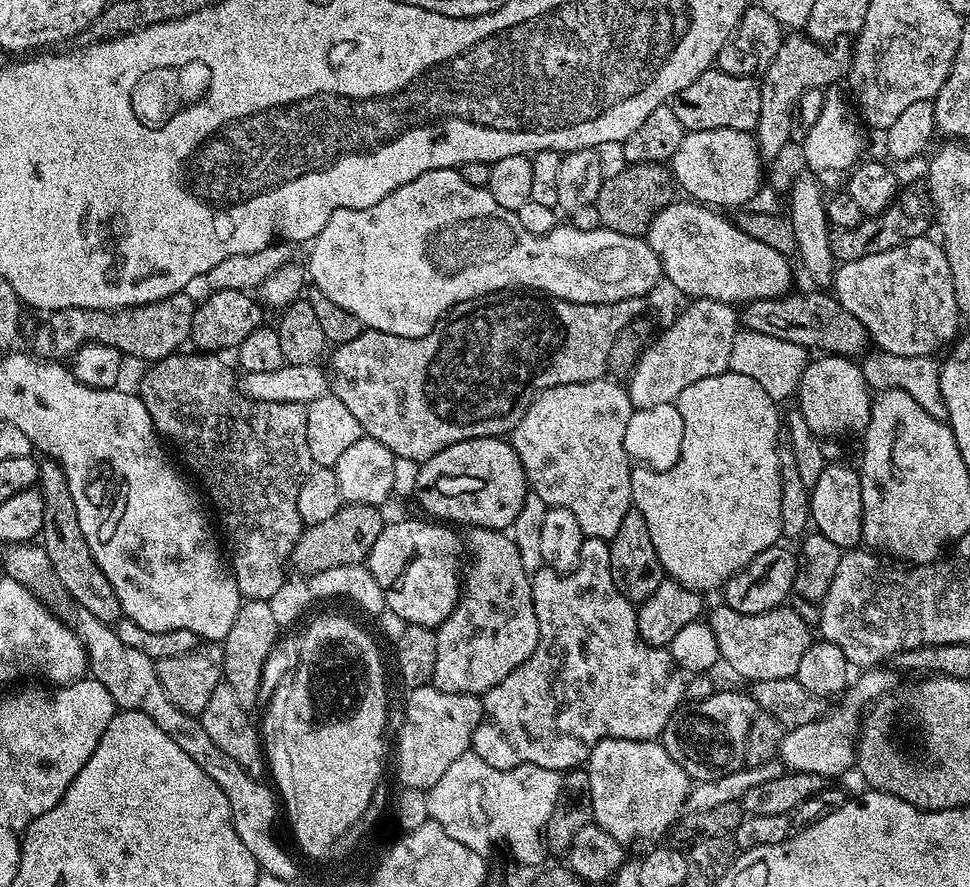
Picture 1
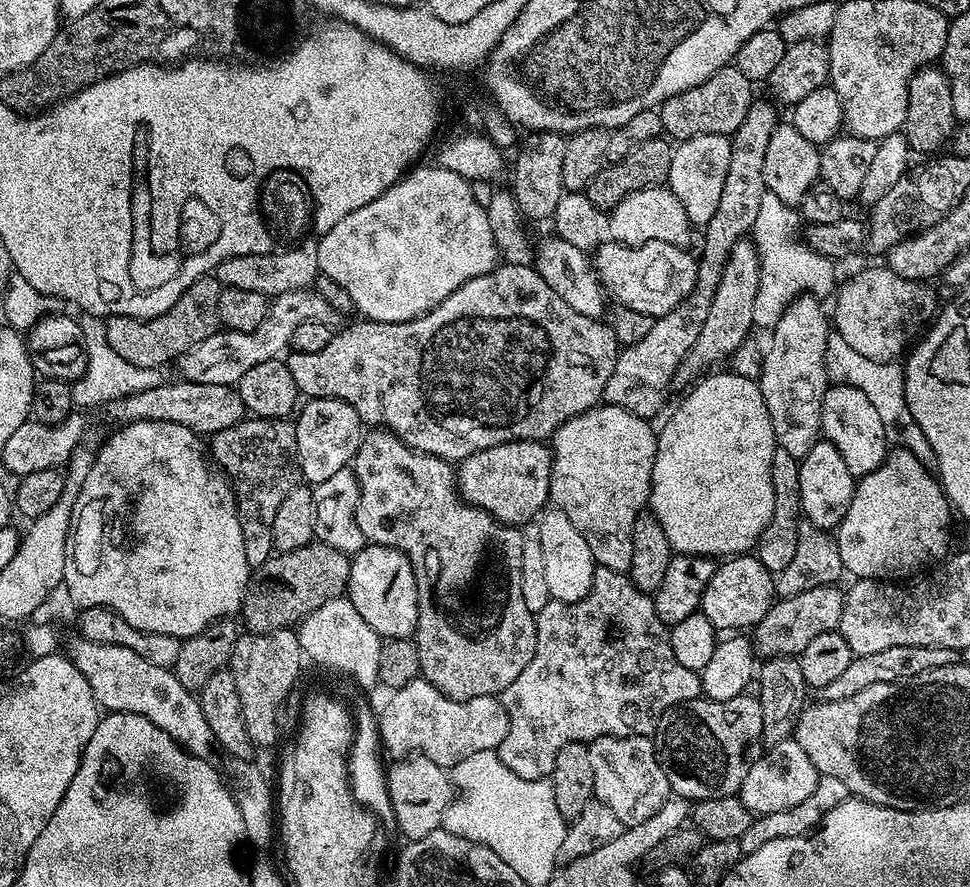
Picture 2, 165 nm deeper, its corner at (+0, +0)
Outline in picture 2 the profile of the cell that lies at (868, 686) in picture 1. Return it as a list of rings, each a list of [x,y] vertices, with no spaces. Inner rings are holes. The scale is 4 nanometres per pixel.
[[[793,738],[771,745],[756,759],[754,766],[750,766],[750,774],[746,774],[738,795],[749,812],[765,816],[774,814],[776,810],[790,810],[790,806],[798,806],[798,802],[804,801],[812,793],[820,778],[814,762],[810,762],[806,756],[806,750],[802,750],[802,746],[798,746]]]

